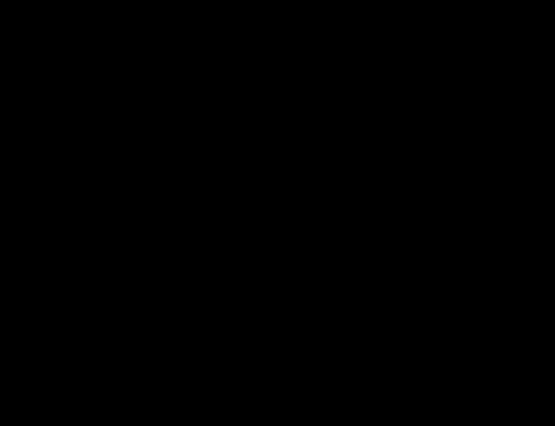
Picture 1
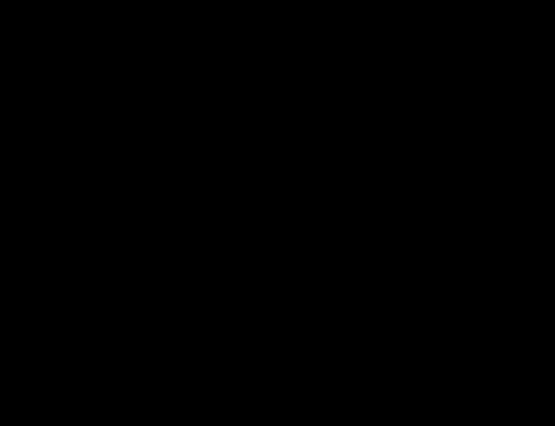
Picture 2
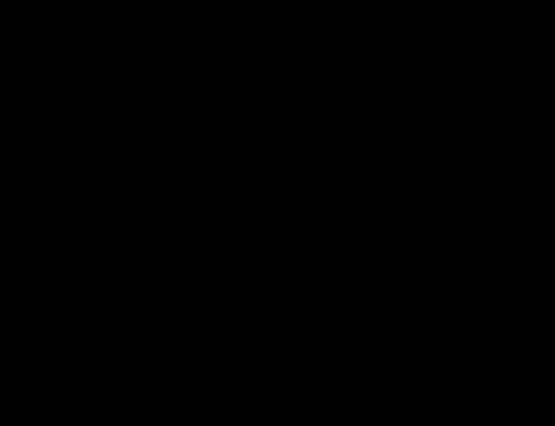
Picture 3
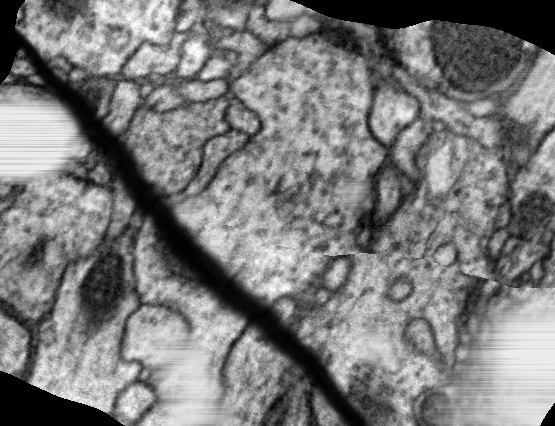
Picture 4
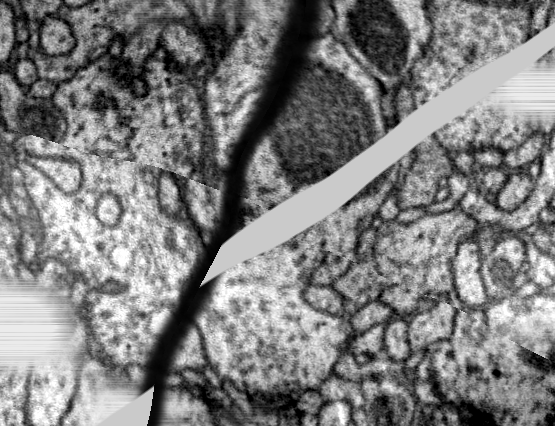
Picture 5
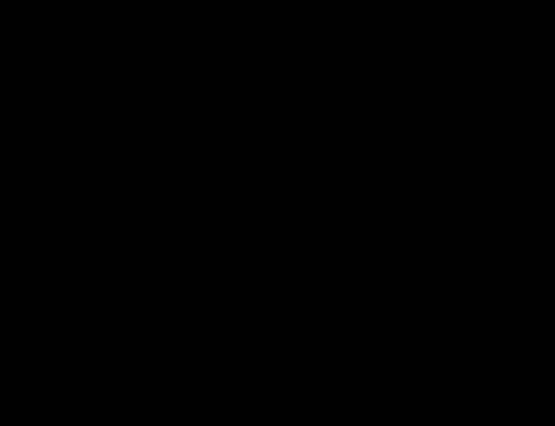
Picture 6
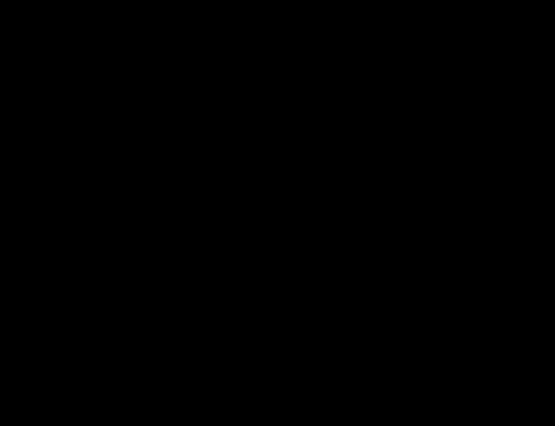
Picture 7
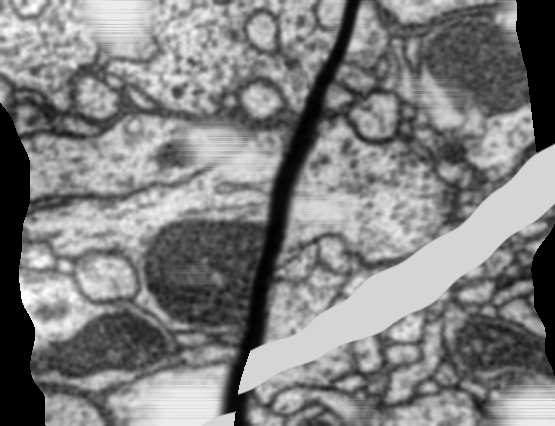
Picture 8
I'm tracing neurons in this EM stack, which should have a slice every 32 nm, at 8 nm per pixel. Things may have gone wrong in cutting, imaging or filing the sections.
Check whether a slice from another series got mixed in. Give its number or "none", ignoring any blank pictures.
none

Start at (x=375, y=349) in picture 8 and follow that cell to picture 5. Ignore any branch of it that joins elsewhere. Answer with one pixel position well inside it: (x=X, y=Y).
(x=401, y=299)

